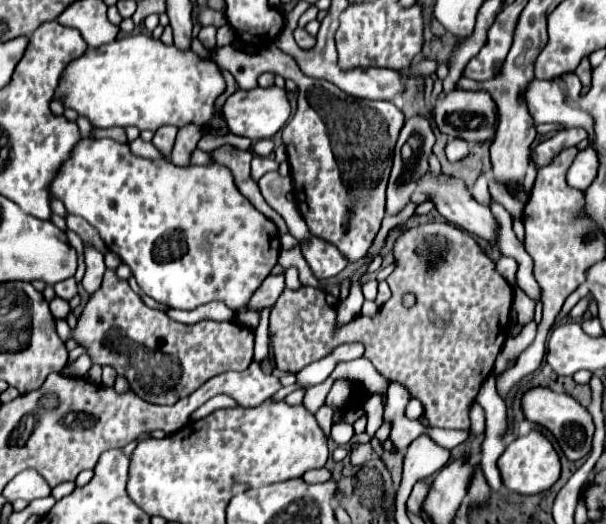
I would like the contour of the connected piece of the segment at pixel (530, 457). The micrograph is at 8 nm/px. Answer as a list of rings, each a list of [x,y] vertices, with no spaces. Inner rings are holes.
[[[531,430],[527,436],[519,436],[517,440],[513,440],[497,460],[497,466],[501,472],[503,486],[517,494],[539,494],[551,488],[561,474],[557,452],[553,444],[539,430]]]

